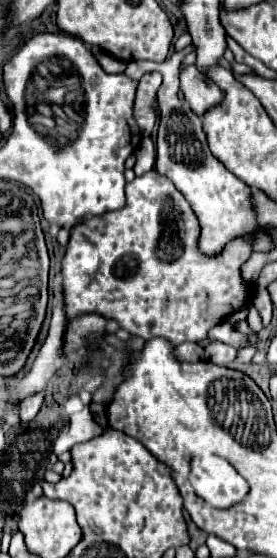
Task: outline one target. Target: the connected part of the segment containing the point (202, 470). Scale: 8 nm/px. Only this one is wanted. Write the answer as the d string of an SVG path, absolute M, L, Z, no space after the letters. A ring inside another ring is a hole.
M195 454L187 480L213 508L229 508L249 494L249 482L217 454Z

